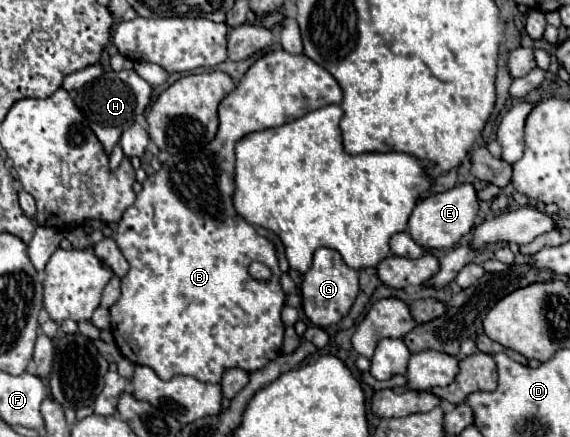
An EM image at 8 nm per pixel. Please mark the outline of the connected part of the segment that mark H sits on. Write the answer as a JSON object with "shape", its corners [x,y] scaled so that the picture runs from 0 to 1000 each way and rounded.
{"shape":[[[186,162],[172,181],[151,190],[133,213],[133,240],[147,259],[158,295],[172,314],[172,323],[182,336],[182,350],[193,355],[196,336],[207,327],[218,291],[228,291],[239,272],[239,263],[253,259],[267,222],[267,199],[246,181],[235,162]]]}

